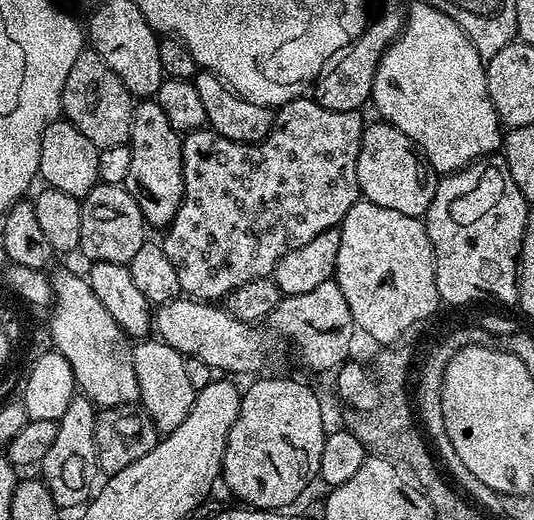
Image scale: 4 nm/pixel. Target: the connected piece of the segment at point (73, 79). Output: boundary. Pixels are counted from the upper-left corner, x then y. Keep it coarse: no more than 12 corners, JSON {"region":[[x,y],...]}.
{"region":[[85,49],[65,77],[63,110],[100,149],[127,143],[129,89]]}

